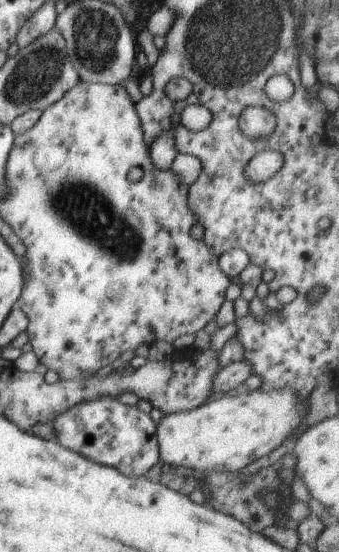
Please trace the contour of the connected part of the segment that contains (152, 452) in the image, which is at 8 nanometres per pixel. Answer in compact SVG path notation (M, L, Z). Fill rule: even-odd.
M98 397L88 403L82 402L56 417L53 426L57 442L62 447L75 451L86 459L115 467L124 475L146 476L160 459L157 427L151 415L136 406L124 405L118 397Z

